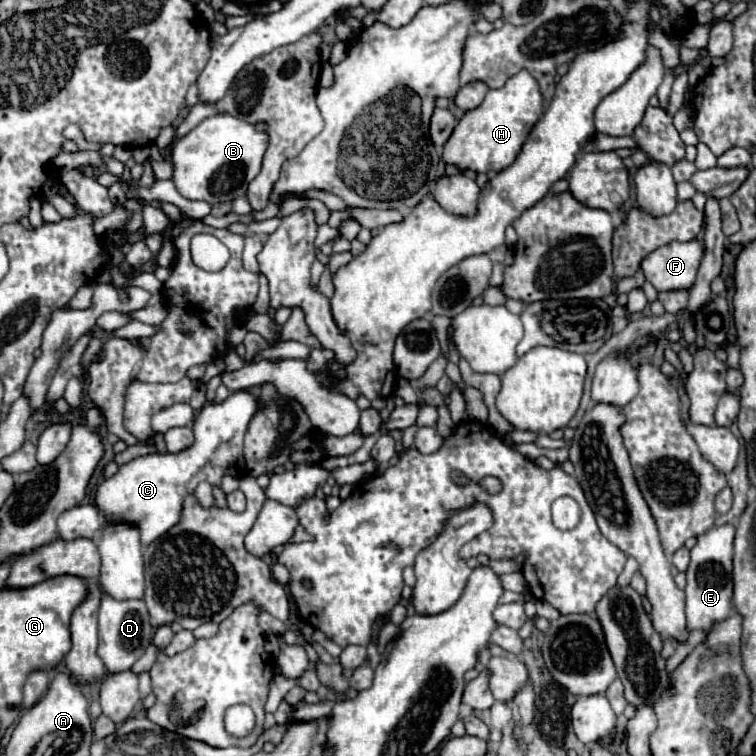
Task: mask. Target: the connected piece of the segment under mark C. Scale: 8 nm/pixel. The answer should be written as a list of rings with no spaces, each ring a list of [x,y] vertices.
[[[246,390],[232,392],[224,402],[206,404],[194,420],[194,444],[178,454],[148,454],[118,468],[118,472],[104,480],[96,492],[96,506],[104,516],[124,516],[124,520],[136,520],[142,532],[142,544],[166,534],[180,522],[184,498],[194,494],[200,482],[220,486],[226,474],[242,478],[246,472],[244,460],[244,434],[260,408],[258,396]]]

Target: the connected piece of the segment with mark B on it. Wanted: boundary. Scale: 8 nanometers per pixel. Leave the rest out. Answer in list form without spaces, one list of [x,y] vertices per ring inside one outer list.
[[[216,112],[174,144],[172,182],[184,198],[204,200],[208,204],[228,202],[244,196],[248,184],[260,172],[264,152],[268,150],[268,138],[266,122],[250,124],[228,112]]]

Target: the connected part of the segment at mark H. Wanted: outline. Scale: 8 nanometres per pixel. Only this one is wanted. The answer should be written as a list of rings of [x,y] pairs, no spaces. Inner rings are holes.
[[[520,70],[514,74],[504,88],[488,90],[480,108],[466,112],[456,124],[448,144],[444,148],[444,162],[458,166],[460,170],[472,172],[500,172],[508,168],[530,134],[532,126],[540,120],[544,112],[544,96],[536,78],[528,70]]]

